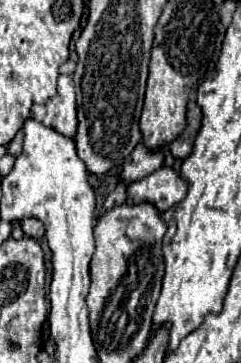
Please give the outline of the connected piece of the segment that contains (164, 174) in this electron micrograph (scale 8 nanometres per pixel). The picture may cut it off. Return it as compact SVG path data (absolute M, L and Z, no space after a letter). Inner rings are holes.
M163 166L153 174L141 178L139 182L131 182L127 196L129 196L129 204L147 200L155 204L161 212L165 212L187 196L187 188L189 188L187 180L183 180L173 168Z

